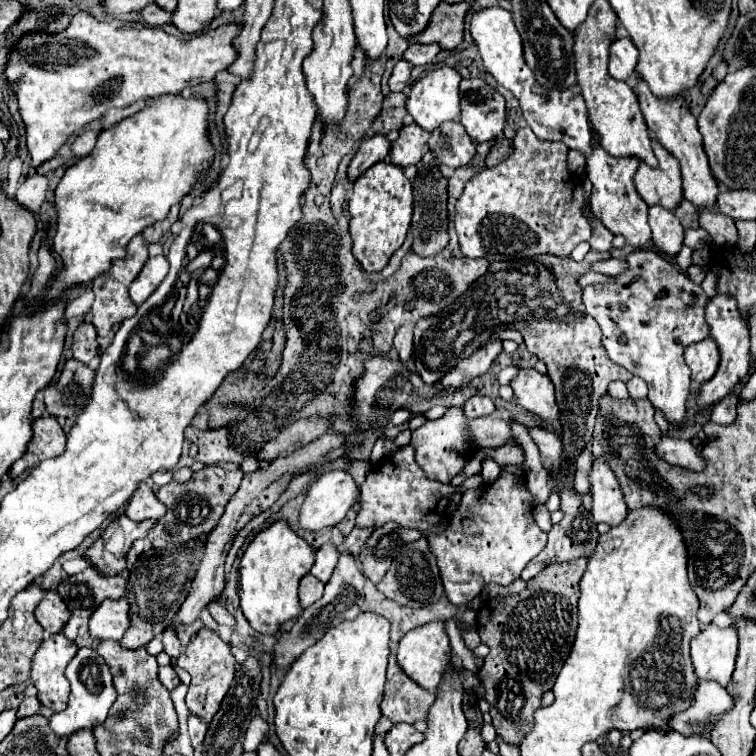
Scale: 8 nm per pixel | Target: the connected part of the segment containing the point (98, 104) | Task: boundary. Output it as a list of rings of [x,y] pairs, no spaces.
[[[78,12],[70,26],[62,34],[28,34],[14,46],[10,60],[6,64],[8,82],[14,86],[20,114],[26,124],[28,152],[32,156],[32,166],[40,166],[42,162],[56,156],[58,148],[78,130],[88,126],[92,120],[102,118],[110,108],[124,108],[140,98],[154,98],[164,94],[180,94],[184,88],[210,82],[222,70],[226,70],[238,56],[234,48],[234,38],[240,34],[240,24],[224,24],[216,30],[208,30],[206,34],[192,36],[190,40],[182,40],[166,34],[160,28],[150,28],[144,22],[136,22],[132,26],[114,26],[106,22],[98,22],[92,16]]]

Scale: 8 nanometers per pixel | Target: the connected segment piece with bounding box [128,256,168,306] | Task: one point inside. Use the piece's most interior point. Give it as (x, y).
(154, 270)

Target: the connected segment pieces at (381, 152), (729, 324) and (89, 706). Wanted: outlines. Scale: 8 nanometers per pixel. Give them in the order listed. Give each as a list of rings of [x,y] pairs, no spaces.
[[[376,134],[374,138],[364,140],[358,152],[354,154],[352,162],[348,164],[348,182],[354,182],[362,172],[366,172],[376,162],[382,162],[388,156],[388,152],[390,152],[390,142],[386,140],[386,136]]]
[[[724,294],[714,296],[708,300],[706,306],[706,322],[710,326],[710,338],[716,340],[718,350],[720,350],[720,366],[718,372],[712,376],[712,380],[704,382],[696,394],[696,404],[700,410],[714,406],[720,402],[746,374],[748,374],[748,358],[750,358],[750,334],[748,334],[748,324],[742,320],[734,298],[728,298]]]
[[[92,648],[78,650],[78,654],[70,660],[70,664],[66,668],[66,678],[72,686],[68,706],[62,712],[52,714],[52,718],[50,718],[50,728],[58,736],[70,736],[72,732],[78,732],[82,728],[94,728],[96,724],[102,724],[110,712],[110,706],[116,700],[116,690],[112,684],[110,668],[104,662],[104,658]]]

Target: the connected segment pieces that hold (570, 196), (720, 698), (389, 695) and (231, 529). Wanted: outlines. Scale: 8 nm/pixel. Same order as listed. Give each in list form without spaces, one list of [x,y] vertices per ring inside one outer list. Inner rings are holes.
[[[530,126],[518,128],[516,136],[512,138],[514,150],[498,166],[484,168],[472,180],[468,180],[462,196],[456,202],[456,216],[454,228],[460,240],[460,252],[468,258],[486,258],[494,260],[516,260],[528,258],[538,254],[556,254],[556,256],[570,256],[574,246],[582,240],[590,240],[592,226],[584,218],[584,190],[582,178],[568,172],[566,166],[566,152],[568,148],[562,142],[548,142],[538,140]]]
[[[698,680],[698,690],[692,706],[676,714],[670,720],[670,724],[674,730],[682,734],[708,734],[712,732],[712,722],[716,720],[716,716],[732,708],[732,704],[734,702],[726,692],[726,688],[710,680]],[[692,722],[708,722],[708,726],[702,730],[698,726],[692,726]]]
[[[392,648],[388,658],[388,676],[384,686],[384,700],[380,704],[382,716],[392,722],[414,724],[418,720],[426,720],[428,704],[432,706],[436,700],[434,692],[420,688],[412,678],[404,674],[400,664],[396,664],[396,652]]]
[[[324,434],[320,436],[318,440],[306,444],[304,448],[298,448],[294,454],[286,456],[286,458],[278,458],[270,464],[270,468],[266,470],[256,470],[256,472],[250,472],[242,478],[242,484],[238,488],[238,492],[232,496],[232,500],[226,504],[226,510],[222,514],[222,518],[218,520],[216,528],[208,534],[208,542],[206,542],[206,548],[204,548],[204,558],[198,566],[198,572],[192,580],[192,586],[190,586],[190,592],[184,600],[184,604],[180,606],[180,612],[178,612],[178,622],[184,622],[184,624],[190,624],[194,622],[198,616],[200,616],[200,610],[206,608],[208,602],[212,602],[216,596],[222,594],[224,590],[224,562],[226,562],[226,554],[232,546],[232,540],[236,536],[236,532],[246,526],[254,516],[258,516],[260,512],[268,510],[276,500],[278,496],[286,490],[286,486],[290,484],[294,472],[300,472],[302,468],[306,466],[312,466],[312,464],[318,464],[332,448],[340,448],[344,444],[344,436],[342,434]]]

